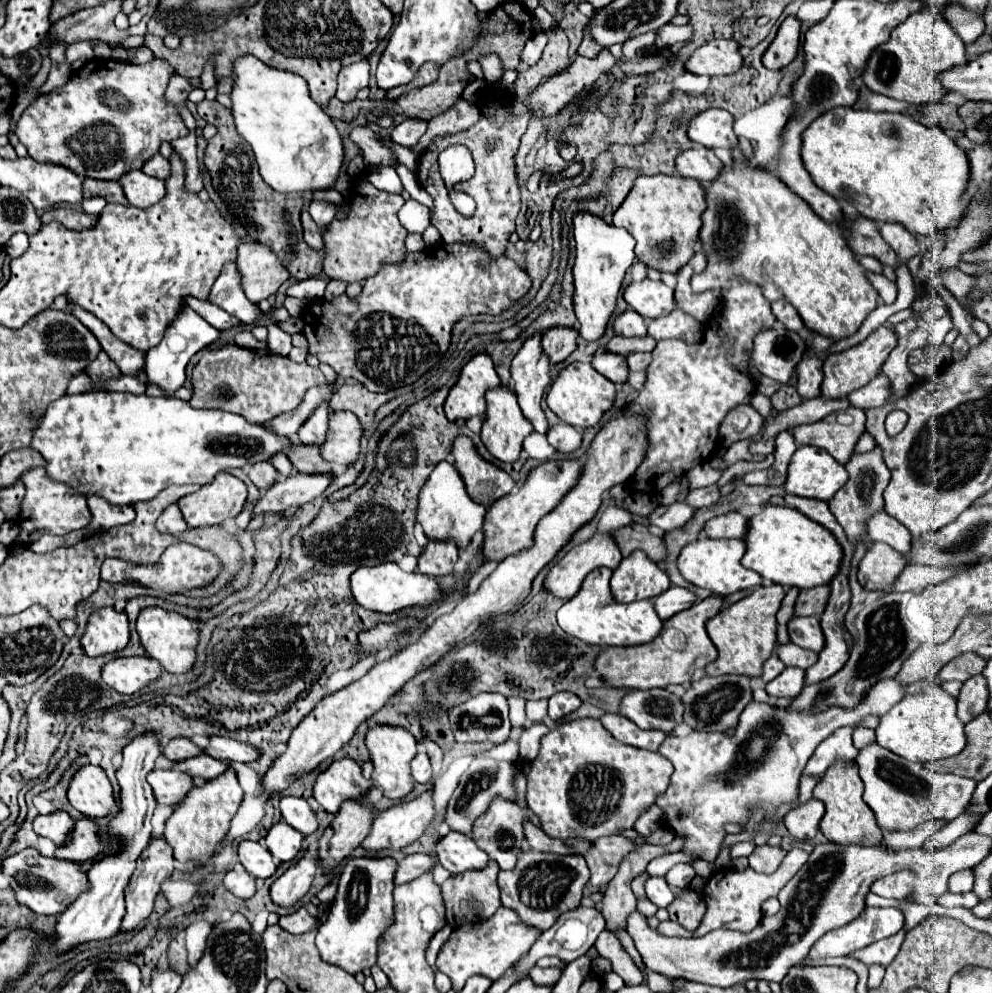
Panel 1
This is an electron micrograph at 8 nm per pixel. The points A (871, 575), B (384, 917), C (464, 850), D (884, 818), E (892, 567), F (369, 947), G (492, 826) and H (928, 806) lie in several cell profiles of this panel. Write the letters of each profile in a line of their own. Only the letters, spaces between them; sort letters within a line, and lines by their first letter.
A E
B F
C
D H
G

